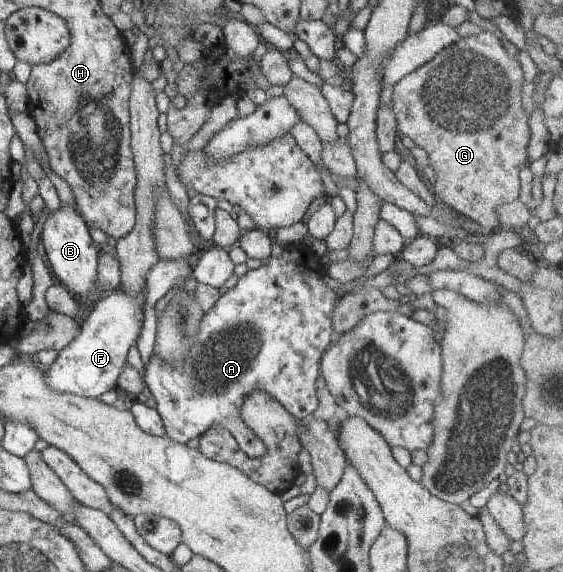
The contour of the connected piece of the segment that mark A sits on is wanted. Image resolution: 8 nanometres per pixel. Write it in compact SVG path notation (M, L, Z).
M297 248L283 249L277 257L268 257L263 266L248 270L236 285L221 295L213 306L201 315L192 340L190 352L179 365L170 365L157 355L151 355L144 367L142 381L155 399L155 411L161 418L165 436L186 444L190 438L200 437L211 426L224 427L248 458L261 457L266 448L259 438L245 428L240 418L243 400L254 391L270 395L296 420L311 415L316 409L314 394L318 363L332 332L331 310L338 299L321 279L325 273L315 254L300 254Z

